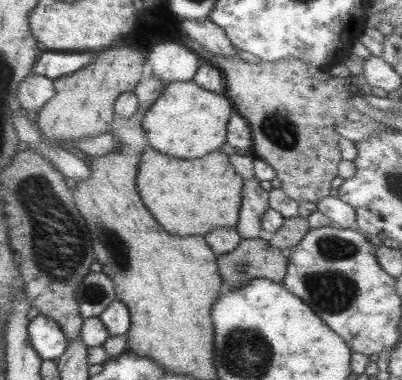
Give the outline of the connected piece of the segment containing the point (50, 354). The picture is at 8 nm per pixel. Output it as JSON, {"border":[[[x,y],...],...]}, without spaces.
{"border":[[[38,314],[27,325],[30,346],[40,360],[56,361],[68,346],[66,337],[54,320]]]}

